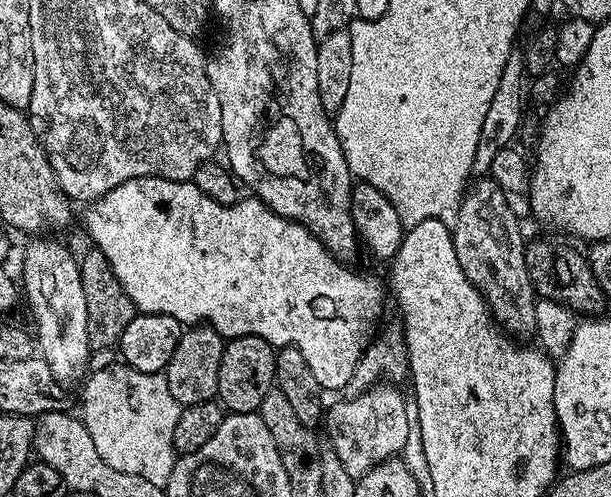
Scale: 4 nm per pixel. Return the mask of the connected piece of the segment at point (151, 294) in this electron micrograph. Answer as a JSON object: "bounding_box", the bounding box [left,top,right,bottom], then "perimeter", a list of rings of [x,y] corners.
{"bounding_box":[84,179,385,392],"perimeter":[[[131,179],[114,189],[110,189],[99,199],[91,200],[87,204],[88,212],[84,215],[84,227],[88,230],[91,242],[106,257],[110,263],[110,269],[114,277],[126,289],[130,301],[135,305],[137,312],[145,315],[169,315],[174,317],[182,325],[204,324],[214,328],[222,337],[235,337],[238,335],[261,335],[273,348],[296,347],[302,357],[306,359],[306,365],[310,367],[318,385],[325,392],[336,391],[339,387],[347,388],[352,381],[352,374],[364,353],[364,348],[371,343],[377,334],[376,322],[384,311],[385,284],[379,283],[372,275],[359,275],[351,271],[348,265],[340,262],[320,243],[320,241],[302,224],[294,220],[284,219],[278,213],[268,210],[261,199],[255,197],[237,198],[236,202],[229,205],[214,201],[202,189],[198,189],[191,181],[178,179]]]}

